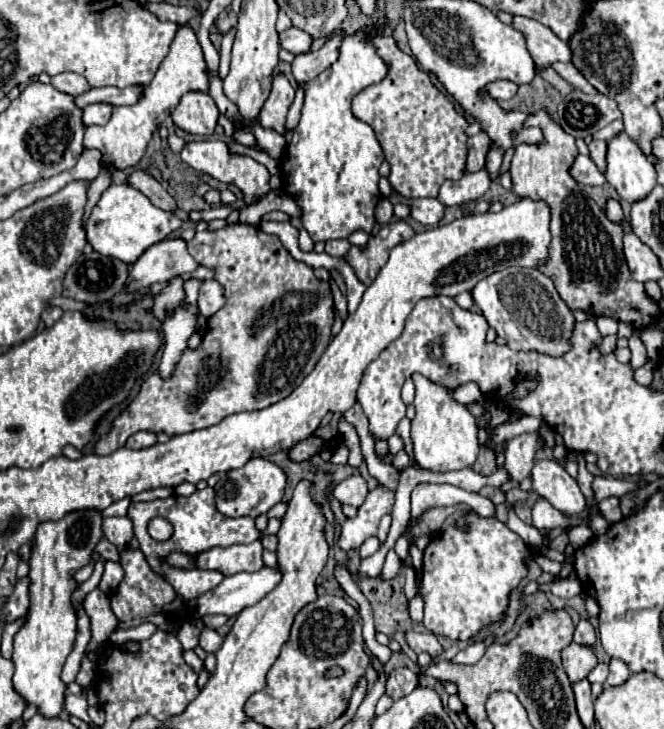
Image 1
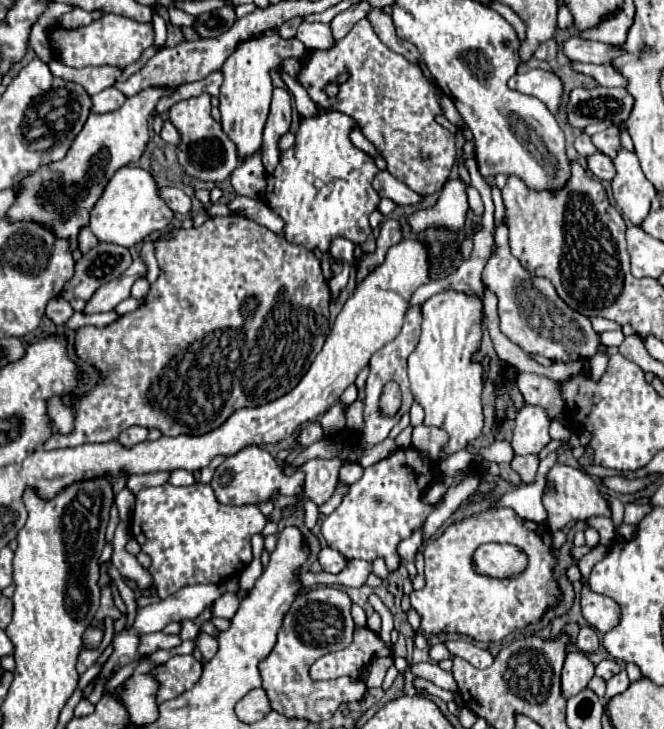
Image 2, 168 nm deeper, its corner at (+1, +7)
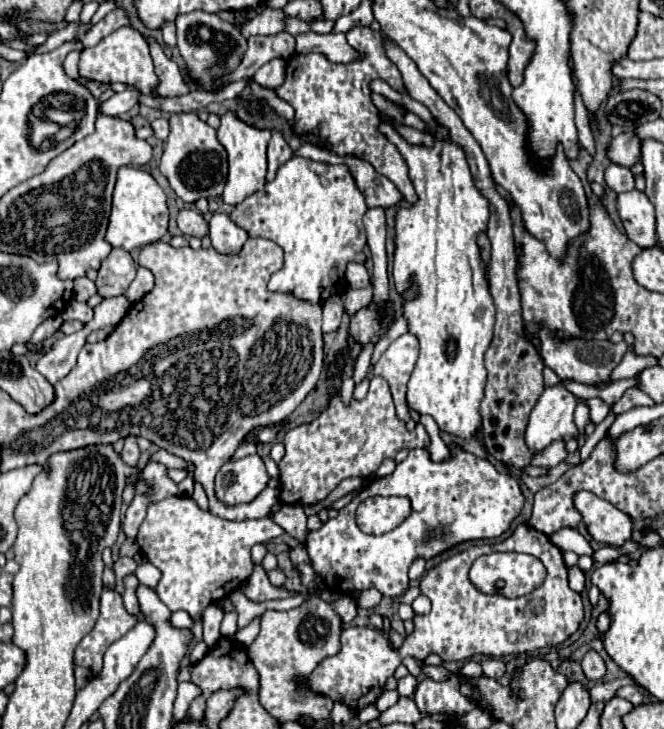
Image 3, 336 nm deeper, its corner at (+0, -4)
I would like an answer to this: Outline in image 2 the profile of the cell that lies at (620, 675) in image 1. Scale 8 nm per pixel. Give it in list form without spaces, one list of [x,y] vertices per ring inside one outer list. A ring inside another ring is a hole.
[[[621,665],[621,671],[607,681],[607,693],[605,693],[603,703],[607,703],[613,695],[623,693],[623,689],[627,689],[627,685],[629,685],[629,677],[627,677],[627,671],[625,671],[625,665]]]

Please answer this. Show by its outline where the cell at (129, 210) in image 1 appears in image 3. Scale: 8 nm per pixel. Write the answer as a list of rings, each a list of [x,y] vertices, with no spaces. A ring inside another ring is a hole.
[[[122,166],[116,176],[110,224],[106,232],[106,240],[124,250],[134,250],[144,244],[152,244],[160,240],[168,232],[168,206],[166,194],[158,186],[158,182],[150,176],[150,172],[134,166]]]

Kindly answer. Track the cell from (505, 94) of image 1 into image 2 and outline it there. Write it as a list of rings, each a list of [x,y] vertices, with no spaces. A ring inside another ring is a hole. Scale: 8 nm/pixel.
[[[531,69],[527,73],[517,73],[515,77],[509,79],[509,87],[525,93],[525,95],[533,95],[539,101],[543,101],[547,105],[547,109],[551,113],[557,111],[559,107],[559,97],[561,97],[561,81],[555,73],[543,71],[543,69]]]

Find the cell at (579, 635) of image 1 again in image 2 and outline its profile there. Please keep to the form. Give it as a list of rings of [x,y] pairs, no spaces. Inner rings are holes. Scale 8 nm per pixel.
[[[589,625],[581,627],[581,631],[577,635],[577,647],[583,653],[597,651],[597,647],[599,647],[599,635],[597,635],[597,631],[593,627],[589,627]]]

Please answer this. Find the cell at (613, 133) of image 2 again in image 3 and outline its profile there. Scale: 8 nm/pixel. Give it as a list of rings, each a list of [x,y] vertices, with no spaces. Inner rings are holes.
[[[634,130],[622,132],[612,140],[608,156],[614,164],[634,166],[640,162],[640,144],[642,144],[642,140],[636,136]]]

